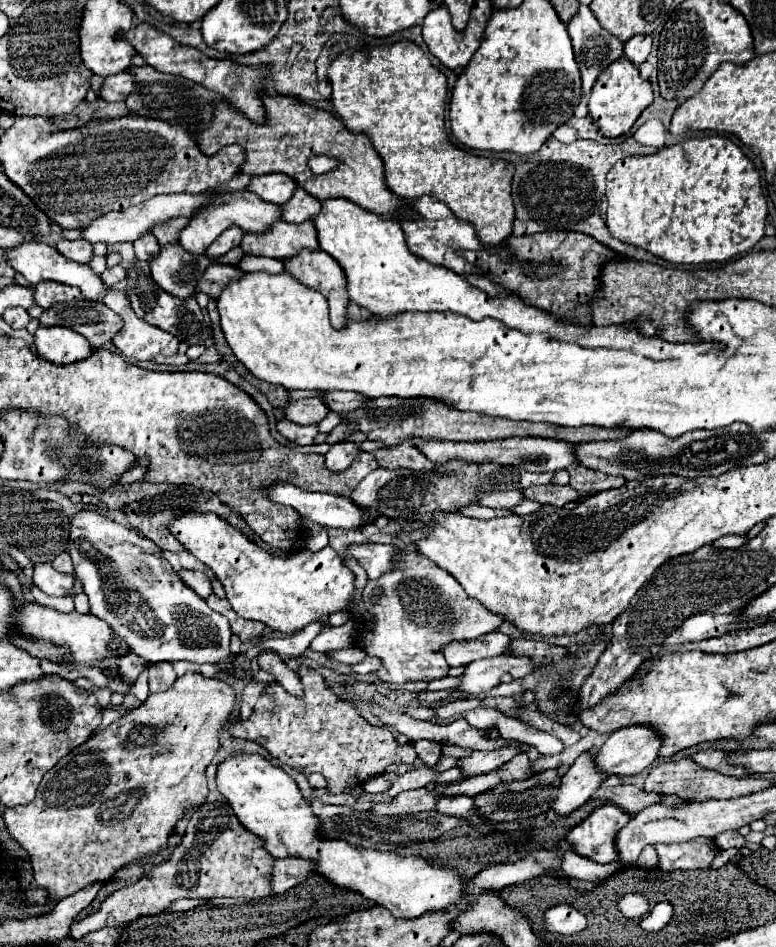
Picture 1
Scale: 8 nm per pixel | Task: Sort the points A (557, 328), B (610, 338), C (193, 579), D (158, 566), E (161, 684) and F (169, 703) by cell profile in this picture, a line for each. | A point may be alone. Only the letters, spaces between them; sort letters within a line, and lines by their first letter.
A B
C
D
E
F

